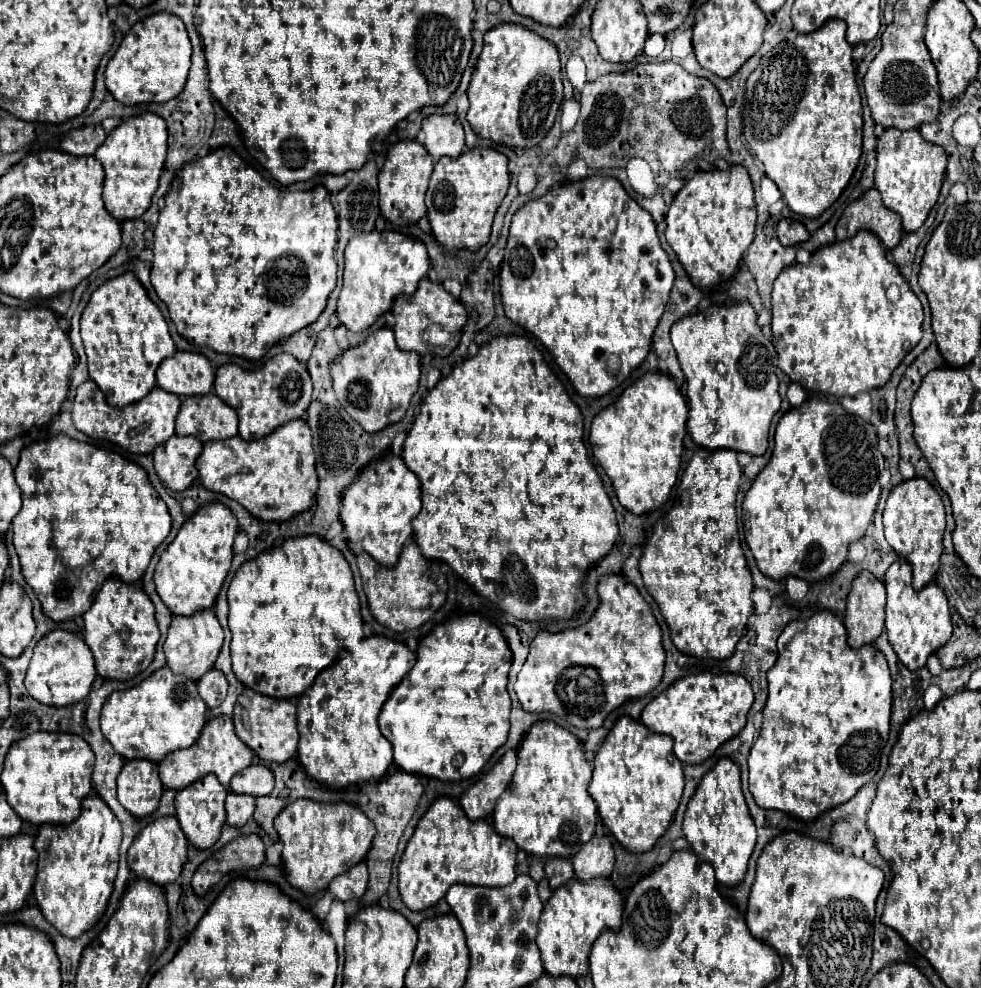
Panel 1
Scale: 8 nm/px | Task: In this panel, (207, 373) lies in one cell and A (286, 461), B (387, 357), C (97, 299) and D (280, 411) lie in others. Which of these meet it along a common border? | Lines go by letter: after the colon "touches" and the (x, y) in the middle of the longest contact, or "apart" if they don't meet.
A: apart
B: apart
C: touches (160, 363)
D: touches (214, 378)

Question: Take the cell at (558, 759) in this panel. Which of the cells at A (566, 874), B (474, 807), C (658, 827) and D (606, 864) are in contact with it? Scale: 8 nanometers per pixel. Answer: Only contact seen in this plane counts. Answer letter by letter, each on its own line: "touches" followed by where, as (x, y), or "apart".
A: touches (557, 856)
B: touches (508, 784)
C: touches (590, 794)
D: touches (582, 845)

